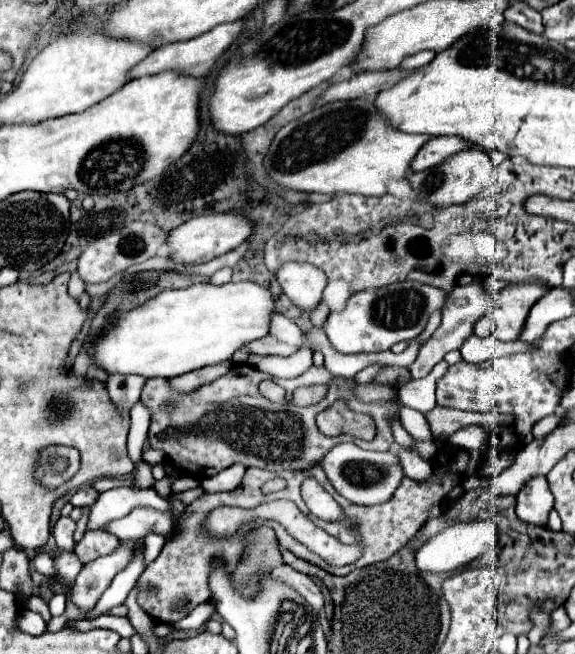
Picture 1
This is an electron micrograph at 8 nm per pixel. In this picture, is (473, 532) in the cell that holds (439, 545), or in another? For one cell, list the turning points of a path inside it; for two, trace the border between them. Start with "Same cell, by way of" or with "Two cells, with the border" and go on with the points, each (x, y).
Same cell, by way of (456, 543)

